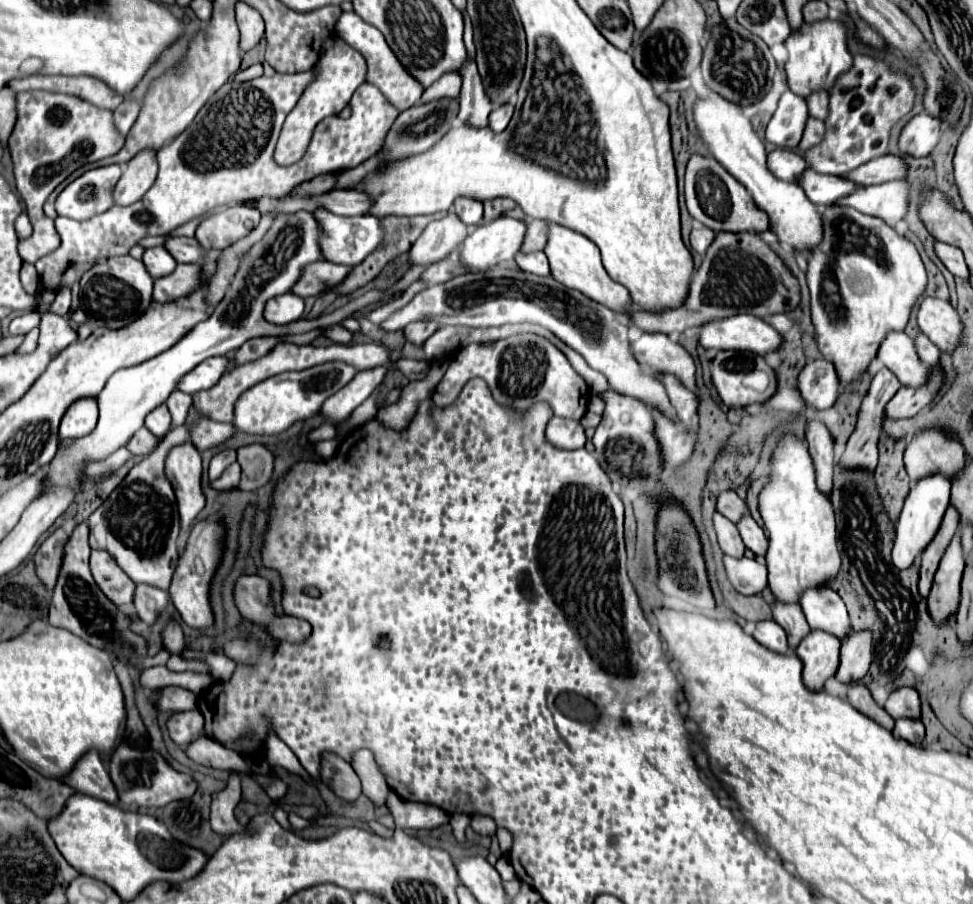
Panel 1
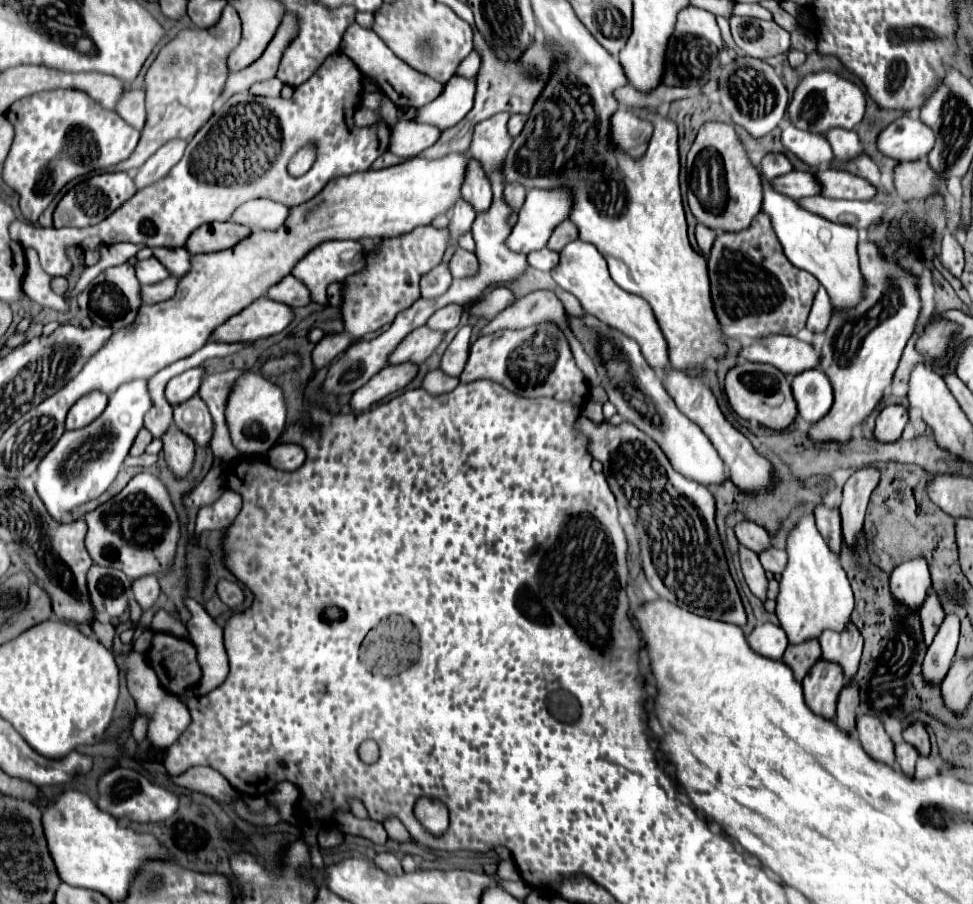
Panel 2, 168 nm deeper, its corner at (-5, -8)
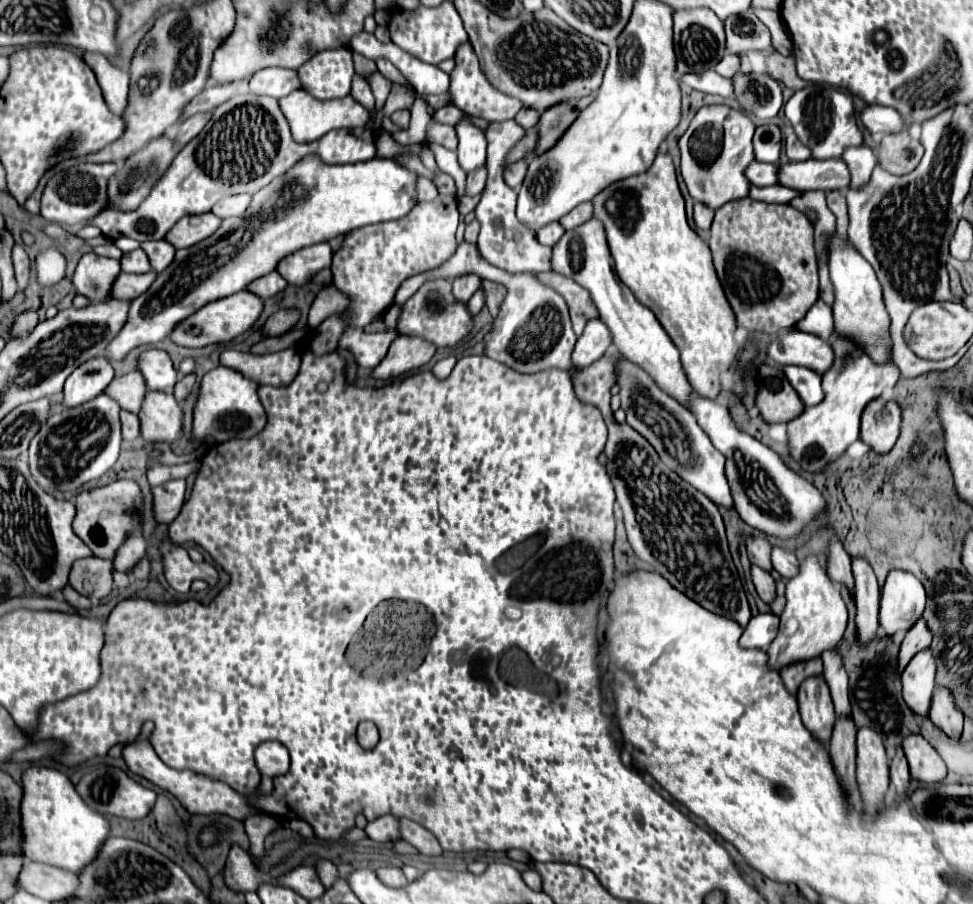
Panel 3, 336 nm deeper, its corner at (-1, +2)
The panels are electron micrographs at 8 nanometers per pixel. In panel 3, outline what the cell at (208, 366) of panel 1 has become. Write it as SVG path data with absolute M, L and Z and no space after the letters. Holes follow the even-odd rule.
M148 350L140 356L140 372L146 378L148 390L170 392L178 382L178 370L172 366L170 358L162 350Z

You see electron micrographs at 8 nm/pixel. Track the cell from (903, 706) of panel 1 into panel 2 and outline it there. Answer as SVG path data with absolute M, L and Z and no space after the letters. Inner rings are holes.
M914 724L910 728L904 730L904 740L908 744L912 744L920 756L928 756L930 754L930 740L928 740L928 732L924 730L922 724Z

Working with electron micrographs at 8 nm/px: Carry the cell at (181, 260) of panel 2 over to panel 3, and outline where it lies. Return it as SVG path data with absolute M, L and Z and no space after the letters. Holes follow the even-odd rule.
M166 240L142 242L142 250L148 254L150 264L156 272L164 272L168 264L174 260L174 252L176 252L176 248L172 248L172 244Z

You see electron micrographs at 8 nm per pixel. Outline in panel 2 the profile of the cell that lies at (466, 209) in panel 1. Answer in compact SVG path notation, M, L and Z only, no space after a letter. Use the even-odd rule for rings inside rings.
M472 158L466 166L466 176L462 184L462 196L476 208L476 212L484 212L492 204L490 182L484 176L484 168L480 160Z

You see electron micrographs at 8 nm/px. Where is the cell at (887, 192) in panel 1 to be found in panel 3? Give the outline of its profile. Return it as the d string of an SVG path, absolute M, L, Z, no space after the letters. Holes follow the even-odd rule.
M768 186L768 188L756 188L750 192L750 196L754 200L762 200L762 202L774 202L774 204L790 204L792 198L800 196L802 192L796 192L792 188L786 188L786 186Z

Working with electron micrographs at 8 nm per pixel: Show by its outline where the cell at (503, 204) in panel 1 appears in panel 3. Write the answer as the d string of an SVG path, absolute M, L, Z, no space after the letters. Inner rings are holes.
M518 160L518 162L510 164L510 166L506 168L506 172L504 172L506 184L508 184L510 188L518 190L520 184L522 184L522 180L524 180L524 176L526 176L526 168L528 168L528 164L526 164L524 160Z

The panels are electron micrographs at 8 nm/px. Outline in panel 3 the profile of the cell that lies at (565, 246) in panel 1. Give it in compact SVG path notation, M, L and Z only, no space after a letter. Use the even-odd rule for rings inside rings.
M588 220L582 226L568 230L560 238L560 242L552 248L552 270L562 276L574 278L574 282L578 282L580 286L584 286L590 292L590 298L600 314L600 320L608 326L614 346L618 348L618 352L624 354L624 358L628 358L630 362L636 362L638 366L648 370L648 374L654 378L654 382L664 392L672 394L672 398L676 398L680 404L688 402L688 394L690 394L692 386L688 384L686 374L682 370L678 348L672 344L672 340L668 338L666 330L656 320L652 310L648 306L644 306L632 294L632 290L628 290L614 274L610 250L606 246L606 238L604 238L604 228L598 220Z

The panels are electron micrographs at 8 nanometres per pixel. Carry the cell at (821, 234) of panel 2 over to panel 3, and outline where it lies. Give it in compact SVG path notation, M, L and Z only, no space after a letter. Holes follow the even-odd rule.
M834 230L828 236L828 272L830 272L830 282L834 286L832 312L834 312L836 332L854 338L858 344L862 344L874 362L884 362L890 354L892 340L888 332L890 318L882 300L882 286L872 266L852 246L850 238L842 238L838 230Z

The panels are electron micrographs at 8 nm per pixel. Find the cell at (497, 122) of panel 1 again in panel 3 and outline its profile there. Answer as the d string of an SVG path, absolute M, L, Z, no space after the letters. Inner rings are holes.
M522 108L522 110L516 114L514 122L520 124L524 130L528 130L528 128L532 128L532 126L538 122L538 118L540 118L540 114L538 114L536 110L532 110L532 108Z

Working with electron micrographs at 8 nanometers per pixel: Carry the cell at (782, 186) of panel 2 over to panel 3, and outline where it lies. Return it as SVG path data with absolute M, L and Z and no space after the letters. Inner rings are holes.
M752 162L746 170L746 176L754 186L774 186L778 184L778 170L780 168L776 164Z

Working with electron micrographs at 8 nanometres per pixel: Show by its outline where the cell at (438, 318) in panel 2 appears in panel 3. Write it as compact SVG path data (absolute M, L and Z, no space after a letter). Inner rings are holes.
M464 274L464 276L458 276L452 284L452 294L458 302L468 302L470 296L480 288L480 276L476 274Z

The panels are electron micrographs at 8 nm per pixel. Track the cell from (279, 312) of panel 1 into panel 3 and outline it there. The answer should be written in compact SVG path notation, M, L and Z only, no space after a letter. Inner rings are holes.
M242 290L228 298L220 298L216 302L210 302L208 306L200 308L196 314L192 314L190 318L186 318L184 322L180 322L176 326L170 340L180 346L190 346L190 348L202 348L208 344L230 342L236 336L240 336L242 332L246 332L260 318L262 310L264 310L264 300L258 298L256 294L252 294L250 290Z

